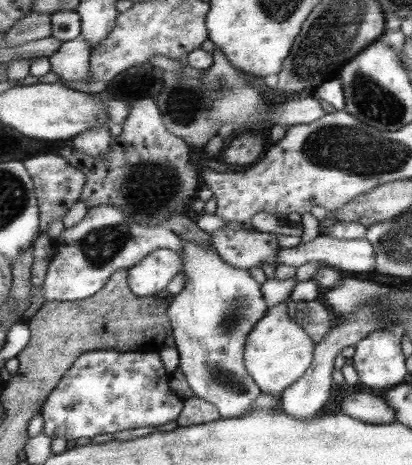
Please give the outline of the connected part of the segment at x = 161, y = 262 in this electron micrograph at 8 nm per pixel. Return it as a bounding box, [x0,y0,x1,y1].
[128,248,182,298]

